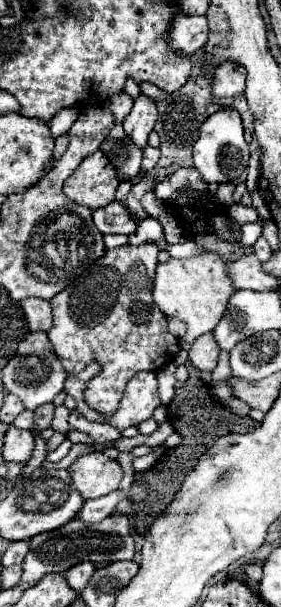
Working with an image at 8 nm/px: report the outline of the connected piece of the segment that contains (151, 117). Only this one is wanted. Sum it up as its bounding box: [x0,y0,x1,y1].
[123,95,157,149]

